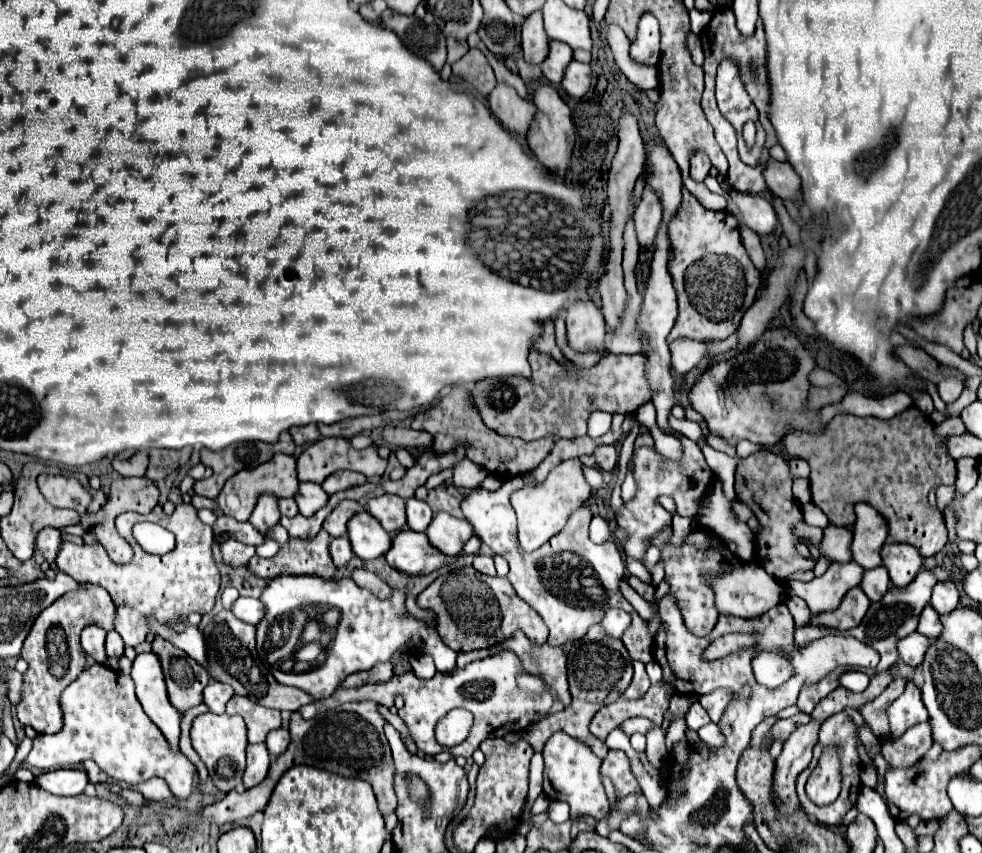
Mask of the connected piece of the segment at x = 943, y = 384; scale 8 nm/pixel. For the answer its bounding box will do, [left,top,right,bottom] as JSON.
[937,378,961,404]

